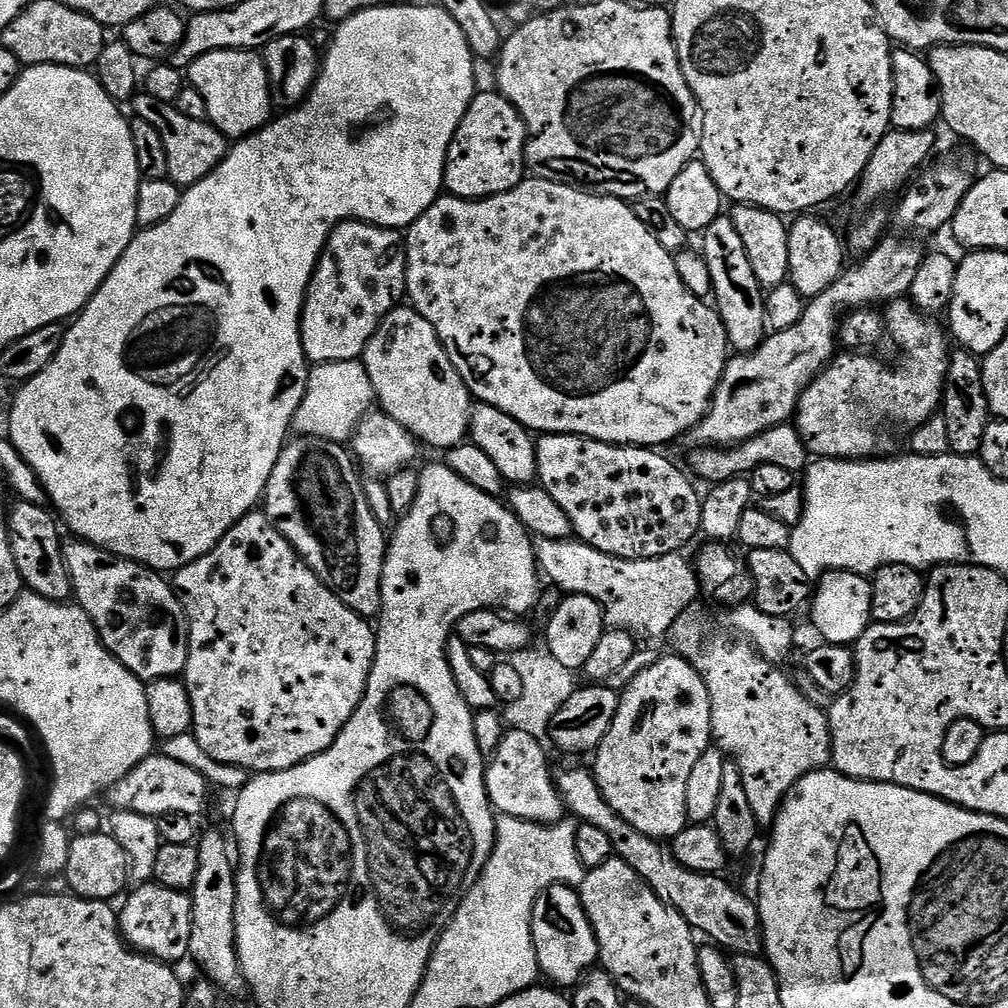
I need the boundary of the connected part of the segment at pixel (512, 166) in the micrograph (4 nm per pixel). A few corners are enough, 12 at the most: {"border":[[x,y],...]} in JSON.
{"border":[[498,90],[477,91],[448,147],[464,200],[526,178],[528,131]]}

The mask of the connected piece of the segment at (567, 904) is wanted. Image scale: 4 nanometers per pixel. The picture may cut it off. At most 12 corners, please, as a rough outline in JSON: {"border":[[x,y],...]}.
{"border":[[575,887],[532,911],[541,973],[579,984],[600,946]]}

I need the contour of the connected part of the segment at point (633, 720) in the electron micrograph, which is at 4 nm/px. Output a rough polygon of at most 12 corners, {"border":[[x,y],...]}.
{"border":[[661,655],[595,749],[608,805],[668,842],[712,743],[703,675]]}

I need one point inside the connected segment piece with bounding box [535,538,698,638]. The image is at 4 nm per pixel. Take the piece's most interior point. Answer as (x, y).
(645, 596)

